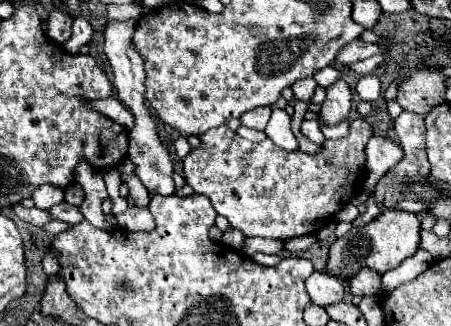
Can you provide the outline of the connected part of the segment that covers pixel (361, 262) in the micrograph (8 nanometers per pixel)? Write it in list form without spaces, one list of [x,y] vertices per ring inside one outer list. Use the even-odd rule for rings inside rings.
[[[403,209],[383,211],[379,217],[375,217],[371,223],[363,227],[363,237],[361,237],[361,229],[353,227],[331,245],[327,269],[329,273],[339,275],[343,279],[349,279],[361,267],[371,267],[379,273],[385,273],[389,269],[399,267],[409,255],[417,251],[419,241],[421,241],[419,233],[421,233],[421,223],[415,213],[409,213]]]

